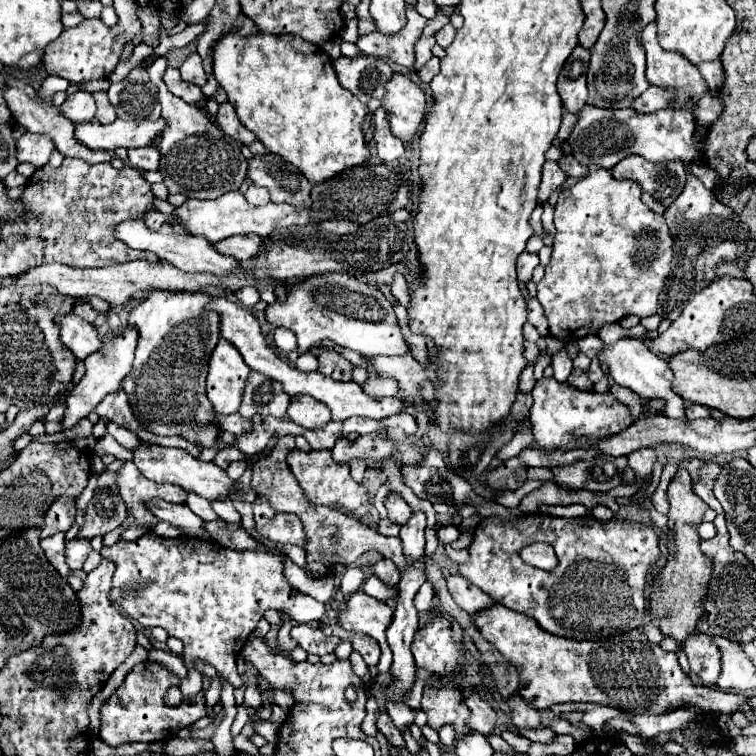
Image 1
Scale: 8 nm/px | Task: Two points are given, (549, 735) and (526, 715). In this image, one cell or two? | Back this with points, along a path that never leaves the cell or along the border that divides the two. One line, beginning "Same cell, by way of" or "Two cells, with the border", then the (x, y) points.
Two cells, with the border (520, 732), (525, 729), (537, 730), (544, 727)

